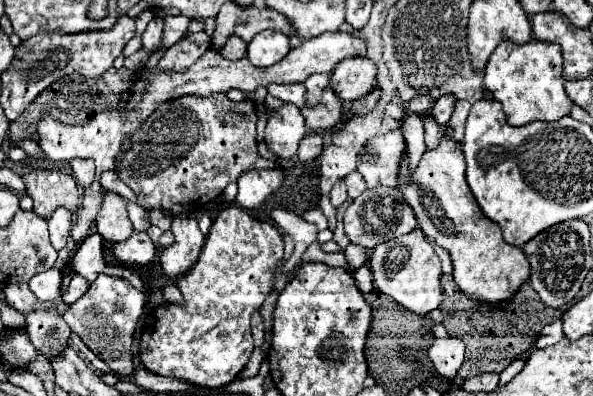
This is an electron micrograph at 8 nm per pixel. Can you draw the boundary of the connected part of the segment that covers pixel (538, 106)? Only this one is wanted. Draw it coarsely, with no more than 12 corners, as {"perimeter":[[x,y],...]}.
{"perimeter":[[500,41],[484,85],[512,125],[570,113],[560,45]]}

